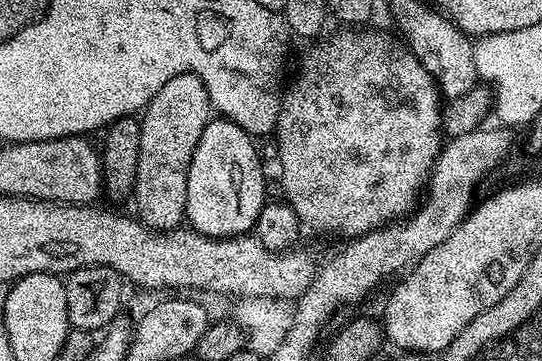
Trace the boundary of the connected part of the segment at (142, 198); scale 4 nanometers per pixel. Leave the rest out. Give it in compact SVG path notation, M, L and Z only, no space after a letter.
M191 71L173 77L173 81L165 81L142 112L140 153L133 184L134 214L151 230L166 233L176 230L186 220L189 165L197 141L201 141L201 133L212 118L209 93L201 77Z

